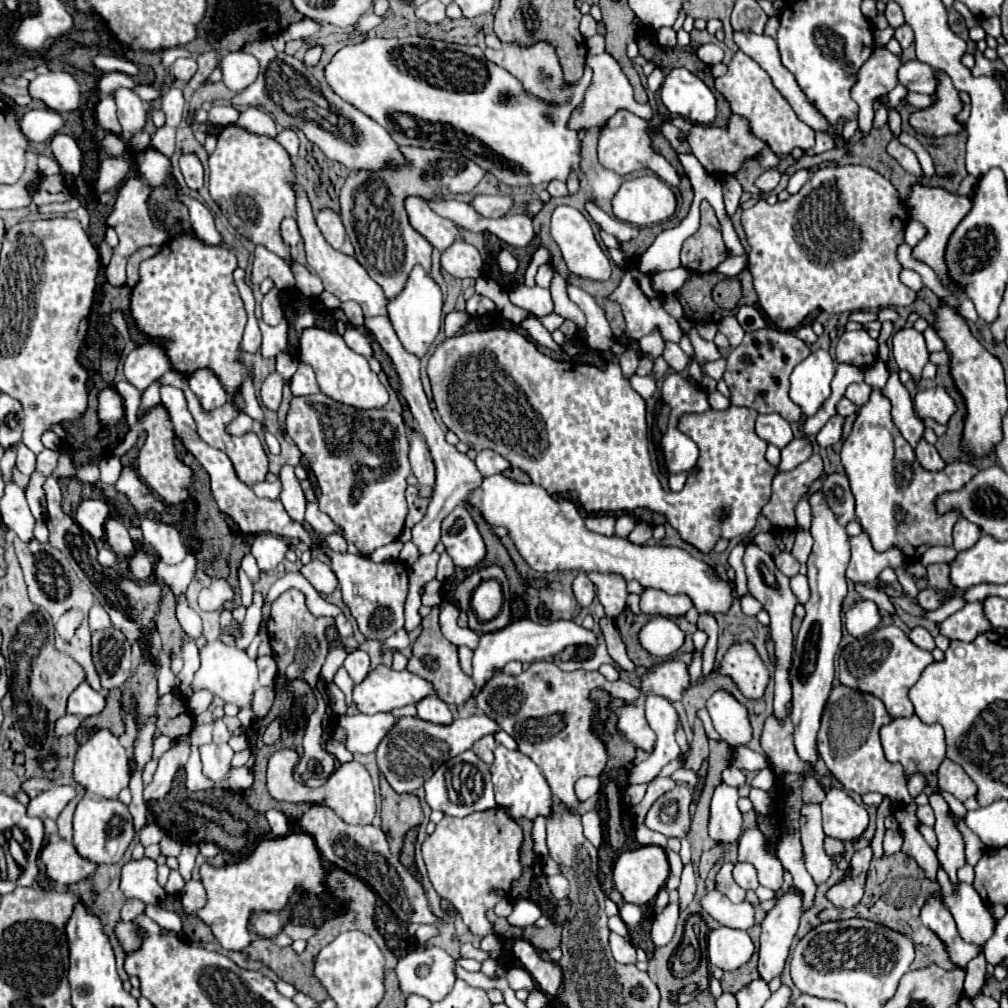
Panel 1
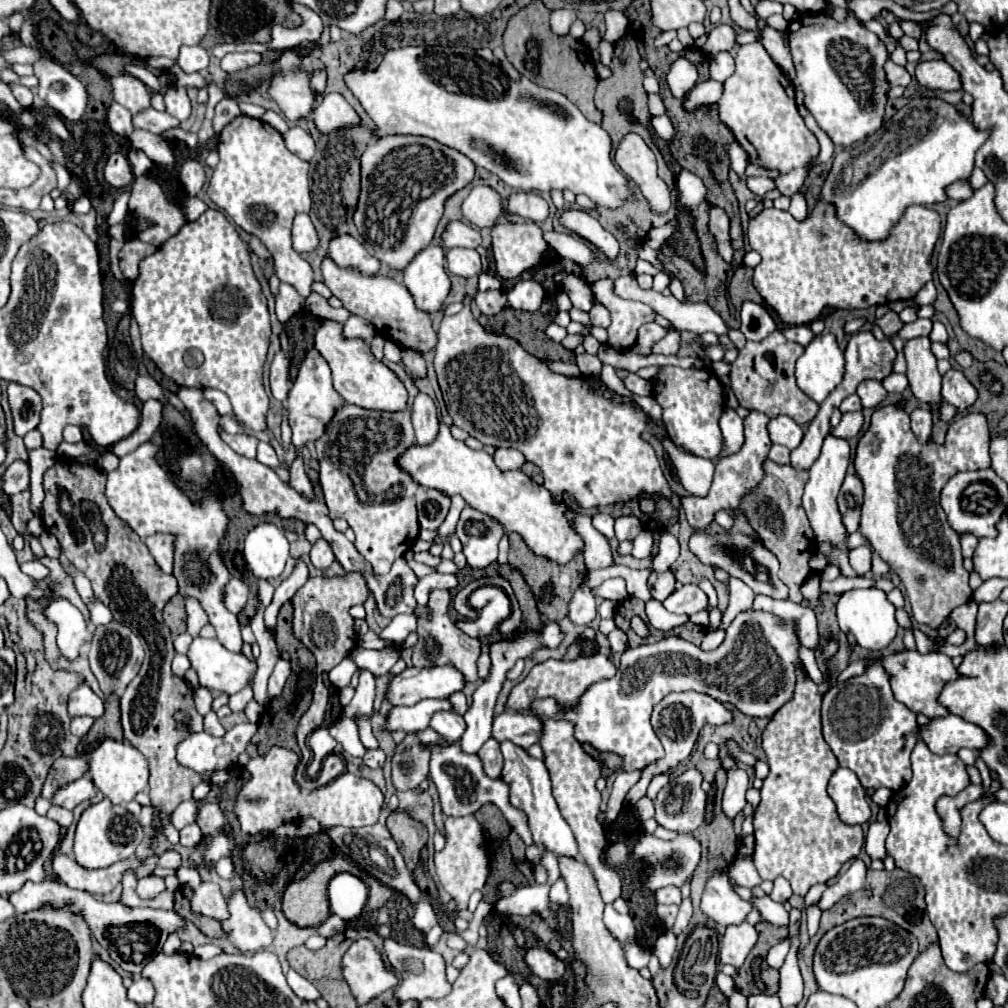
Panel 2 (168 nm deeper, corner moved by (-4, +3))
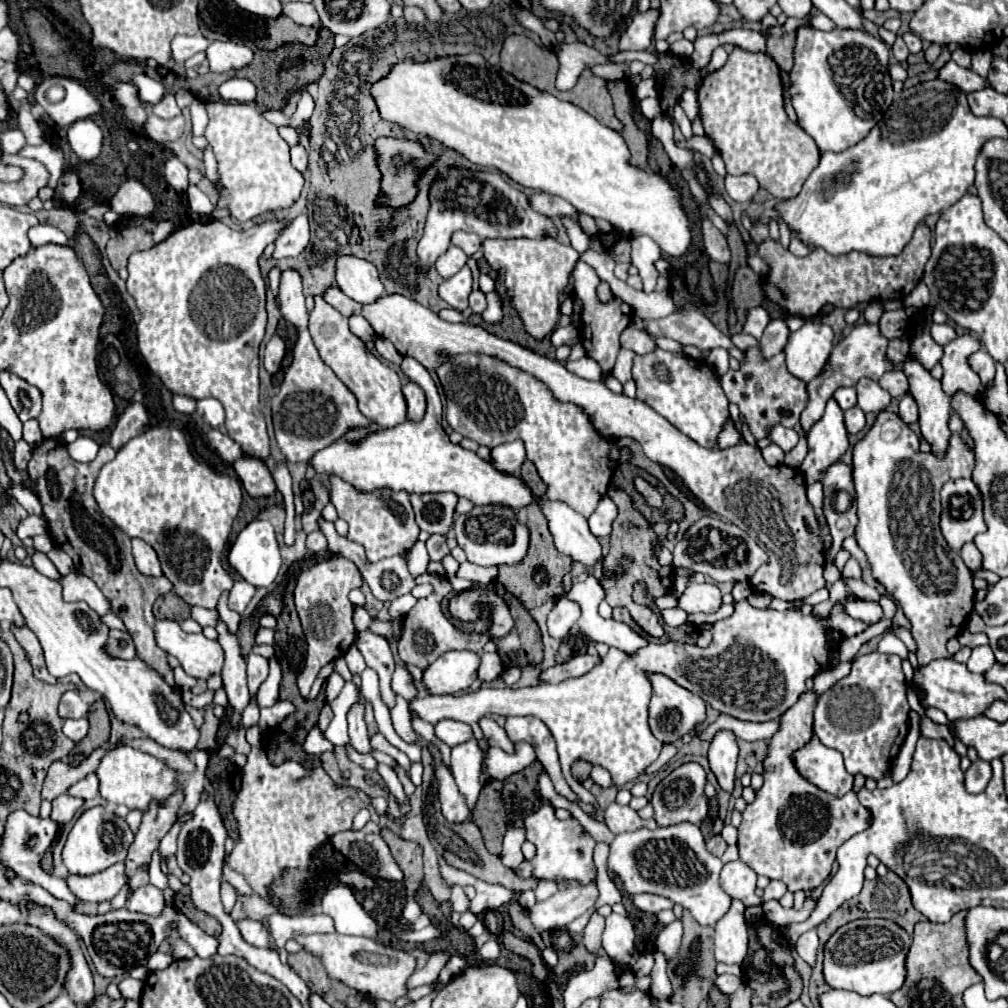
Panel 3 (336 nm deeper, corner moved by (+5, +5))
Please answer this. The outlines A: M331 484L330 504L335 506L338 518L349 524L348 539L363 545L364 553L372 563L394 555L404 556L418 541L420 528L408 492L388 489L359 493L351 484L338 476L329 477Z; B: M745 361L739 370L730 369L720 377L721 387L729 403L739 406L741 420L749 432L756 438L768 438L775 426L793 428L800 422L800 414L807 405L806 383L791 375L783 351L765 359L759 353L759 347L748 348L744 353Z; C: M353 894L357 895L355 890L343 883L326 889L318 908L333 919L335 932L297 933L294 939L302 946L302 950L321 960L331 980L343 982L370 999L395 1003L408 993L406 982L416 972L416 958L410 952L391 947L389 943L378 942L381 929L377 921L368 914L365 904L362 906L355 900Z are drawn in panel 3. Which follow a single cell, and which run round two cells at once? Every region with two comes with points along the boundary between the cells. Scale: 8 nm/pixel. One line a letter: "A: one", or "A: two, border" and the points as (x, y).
A: one
B: one
C: two, border (335, 931), (353, 936), (368, 937), (377, 941)

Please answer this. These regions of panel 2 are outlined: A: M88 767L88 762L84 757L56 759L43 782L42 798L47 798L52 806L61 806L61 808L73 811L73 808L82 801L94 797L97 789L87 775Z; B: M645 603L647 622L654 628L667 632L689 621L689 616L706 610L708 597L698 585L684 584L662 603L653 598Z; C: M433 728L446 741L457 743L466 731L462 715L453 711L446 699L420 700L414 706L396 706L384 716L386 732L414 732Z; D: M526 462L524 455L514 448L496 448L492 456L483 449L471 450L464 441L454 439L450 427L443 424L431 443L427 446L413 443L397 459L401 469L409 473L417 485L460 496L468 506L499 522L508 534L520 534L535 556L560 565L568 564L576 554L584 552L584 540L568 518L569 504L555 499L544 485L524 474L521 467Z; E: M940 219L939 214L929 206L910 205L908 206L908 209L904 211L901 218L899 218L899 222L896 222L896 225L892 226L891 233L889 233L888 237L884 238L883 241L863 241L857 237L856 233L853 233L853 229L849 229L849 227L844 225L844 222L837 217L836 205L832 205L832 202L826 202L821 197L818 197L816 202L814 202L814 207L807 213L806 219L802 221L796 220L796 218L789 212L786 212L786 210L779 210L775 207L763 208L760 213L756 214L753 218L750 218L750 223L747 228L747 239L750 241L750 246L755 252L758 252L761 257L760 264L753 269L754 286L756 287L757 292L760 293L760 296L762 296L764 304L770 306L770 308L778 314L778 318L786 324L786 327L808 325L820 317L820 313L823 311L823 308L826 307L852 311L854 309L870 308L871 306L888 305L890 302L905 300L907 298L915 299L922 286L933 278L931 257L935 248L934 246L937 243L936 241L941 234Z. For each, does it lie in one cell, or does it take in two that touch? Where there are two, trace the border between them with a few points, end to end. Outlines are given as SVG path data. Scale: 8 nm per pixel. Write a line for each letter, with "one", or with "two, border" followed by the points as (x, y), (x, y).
A: two, border (86, 774), (84, 773), (80, 777), (64, 783), (51, 796), (50, 800)
B: two, border (660, 603), (670, 612), (688, 616)
C: two, border (452, 710), (438, 709), (429, 719), (429, 726)
D: two, border (492, 456), (491, 458), (495, 465), (502, 470), (520, 469)
E: one

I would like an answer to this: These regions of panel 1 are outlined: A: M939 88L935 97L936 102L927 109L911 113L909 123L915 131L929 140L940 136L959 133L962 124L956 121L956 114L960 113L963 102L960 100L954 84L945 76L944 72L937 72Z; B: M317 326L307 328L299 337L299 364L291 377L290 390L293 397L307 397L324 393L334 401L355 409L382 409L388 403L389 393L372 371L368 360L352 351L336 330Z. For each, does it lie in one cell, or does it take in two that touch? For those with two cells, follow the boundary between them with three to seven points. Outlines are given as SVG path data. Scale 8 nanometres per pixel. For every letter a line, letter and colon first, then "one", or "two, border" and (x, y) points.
A: one
B: two, border (299, 362), (303, 361), (311, 368), (321, 392)

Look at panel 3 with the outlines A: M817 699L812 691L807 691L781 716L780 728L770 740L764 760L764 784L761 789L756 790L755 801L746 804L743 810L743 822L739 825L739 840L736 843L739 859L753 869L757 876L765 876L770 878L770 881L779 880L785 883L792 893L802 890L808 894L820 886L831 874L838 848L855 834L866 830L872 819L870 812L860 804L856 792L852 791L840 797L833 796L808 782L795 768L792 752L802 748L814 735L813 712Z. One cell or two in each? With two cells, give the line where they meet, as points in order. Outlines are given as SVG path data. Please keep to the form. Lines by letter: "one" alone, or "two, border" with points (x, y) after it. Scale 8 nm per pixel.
A: one

